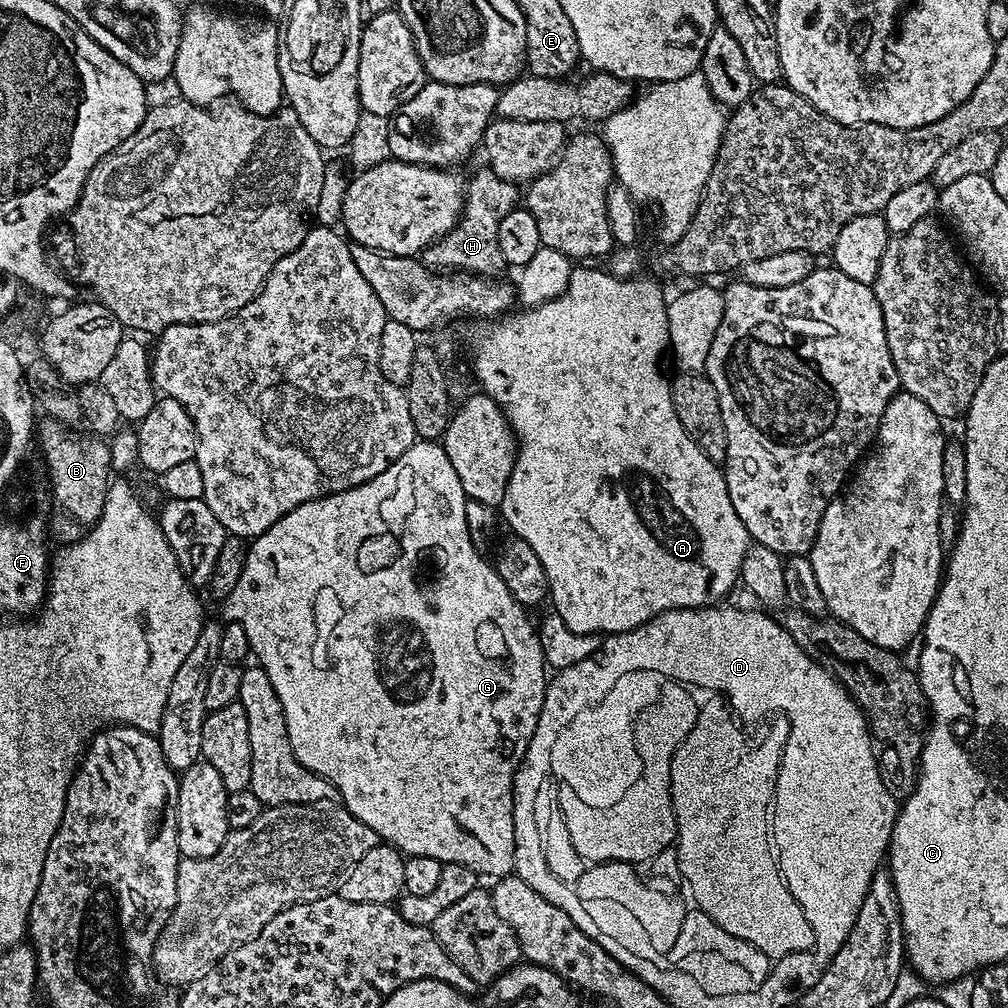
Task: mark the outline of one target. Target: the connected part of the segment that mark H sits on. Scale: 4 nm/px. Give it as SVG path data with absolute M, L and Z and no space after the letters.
M481 166L476 173L466 180L464 190L464 209L460 211L460 221L454 225L441 240L424 249L422 259L427 268L431 268L437 274L471 274L473 276L483 276L485 278L496 278L505 271L506 265L502 258L502 249L498 247L498 222L510 214L512 208L517 207L516 200L517 185L508 180L498 178L492 169L487 166Z

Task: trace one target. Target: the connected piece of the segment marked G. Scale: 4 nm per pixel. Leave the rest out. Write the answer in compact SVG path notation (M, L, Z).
M417 439L416 443L411 444L409 448L394 461L382 474L378 474L374 479L368 480L365 484L354 486L350 490L335 492L329 496L323 496L310 502L302 502L290 514L278 518L270 530L266 530L261 536L255 537L248 544L248 553L246 562L242 566L242 574L238 574L238 582L234 590L230 590L226 607L228 607L228 620L236 620L246 630L246 638L250 638L252 647L251 655L256 656L255 663L266 674L270 674L270 682L274 685L274 690L278 694L278 702L282 702L282 714L286 718L286 730L290 734L290 746L294 750L294 758L306 766L314 774L326 778L338 790L343 807L348 809L358 822L366 822L374 830L374 834L383 843L393 845L397 850L404 853L405 857L425 856L426 858L438 858L445 864L457 864L458 866L470 866L477 877L492 876L499 878L509 875L510 870L514 869L514 814L510 810L510 789L514 782L516 766L522 762L524 748L530 746L530 734L532 726L538 722L540 713L540 698L542 695L542 680L540 684L540 668L545 667L544 651L540 645L539 631L528 621L529 613L523 604L515 600L513 594L507 590L506 584L496 572L491 563L488 564L480 557L481 549L471 540L470 530L466 524L466 504L469 499L464 495L462 482L458 482L458 474L454 466L450 466L450 458L446 458L446 450L443 443L434 440Z

